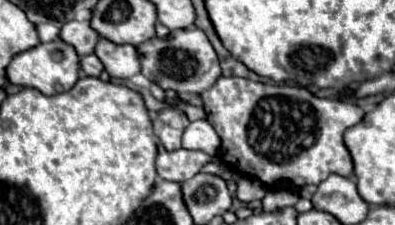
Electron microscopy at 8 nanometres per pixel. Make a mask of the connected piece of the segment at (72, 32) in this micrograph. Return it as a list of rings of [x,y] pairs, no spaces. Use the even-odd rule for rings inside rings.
[[[70,20],[62,26],[60,30],[60,38],[68,44],[72,44],[76,48],[78,56],[86,56],[94,52],[94,46],[98,42],[98,34],[90,28],[88,22],[78,22],[78,20]]]

